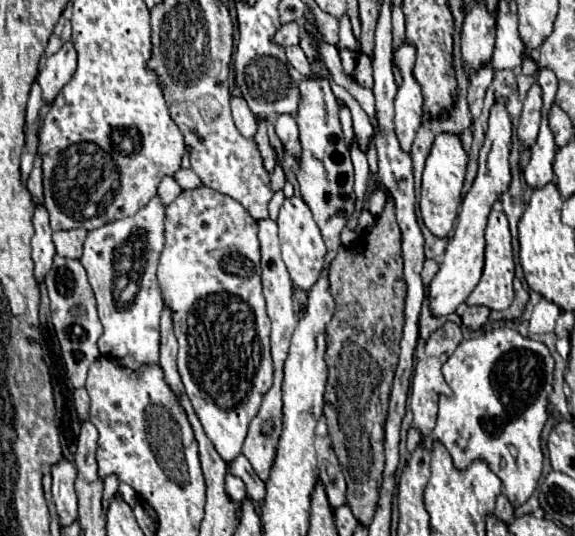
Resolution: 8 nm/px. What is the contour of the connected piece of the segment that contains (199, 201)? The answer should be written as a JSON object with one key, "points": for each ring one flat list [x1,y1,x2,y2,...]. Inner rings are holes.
{"points":[[199,187,183,191,167,205,165,239,157,277,163,299,173,311,175,335,179,341,179,373,207,437,229,467,229,463,241,455,247,427,257,415,273,379,273,361,269,353,271,321,267,319,261,293,257,221,235,199,209,187]]}

